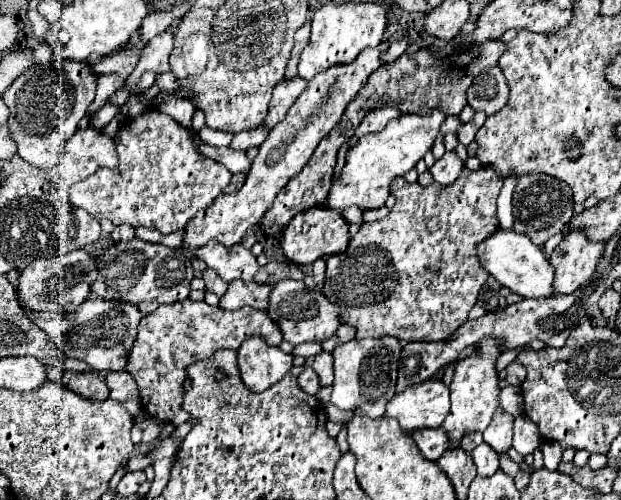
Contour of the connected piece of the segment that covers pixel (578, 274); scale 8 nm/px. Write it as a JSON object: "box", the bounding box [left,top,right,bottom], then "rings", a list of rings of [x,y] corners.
{"box":[551,231,603,295],"rings":[[[583,231],[565,235],[551,255],[551,265],[555,269],[555,295],[569,295],[575,289],[583,287],[595,275],[603,247],[603,243],[587,241]]]}

